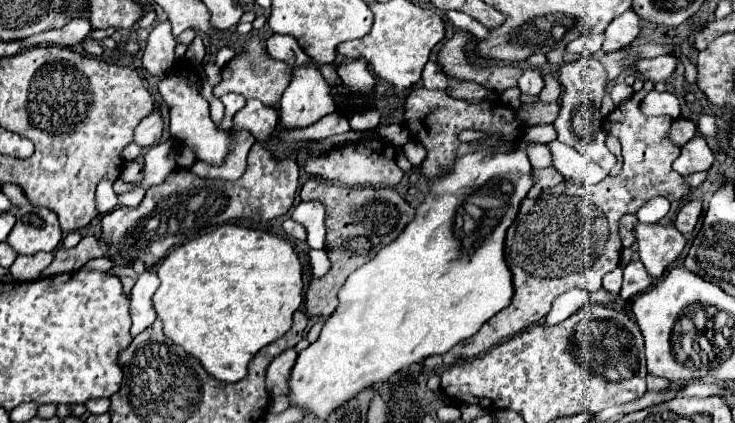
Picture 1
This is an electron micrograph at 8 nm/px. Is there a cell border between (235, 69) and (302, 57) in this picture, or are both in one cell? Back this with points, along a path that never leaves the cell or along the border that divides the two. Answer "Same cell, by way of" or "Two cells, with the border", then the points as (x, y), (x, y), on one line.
Two cells, with the border (264, 41), (264, 46), (266, 47), (267, 53), (269, 53), (269, 55), (273, 59), (285, 61), (285, 63), (289, 63), (289, 65), (296, 66)

